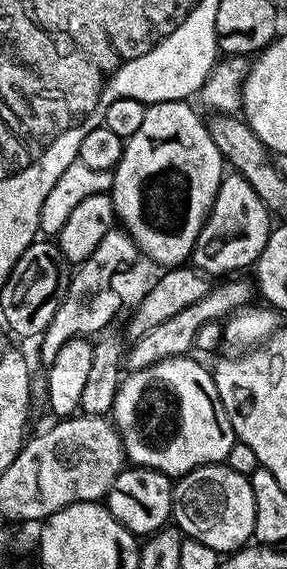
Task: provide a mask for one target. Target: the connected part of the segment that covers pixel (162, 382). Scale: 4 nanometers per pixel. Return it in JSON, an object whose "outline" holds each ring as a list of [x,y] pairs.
{"outline":[[[191,355],[166,358],[137,372],[131,371],[121,379],[110,419],[116,425],[116,432],[123,442],[125,457],[135,467],[153,468],[167,476],[179,478],[207,464],[225,463],[230,446],[238,442],[230,426],[230,418],[226,418],[222,398],[218,398],[211,371],[192,359]]]}

